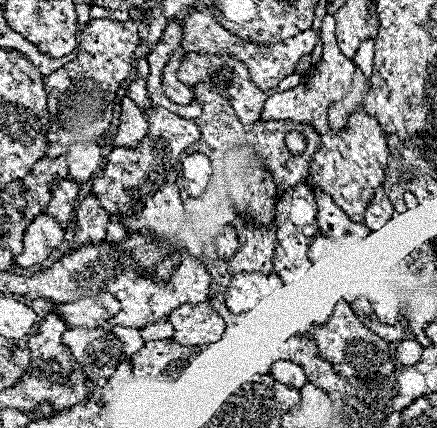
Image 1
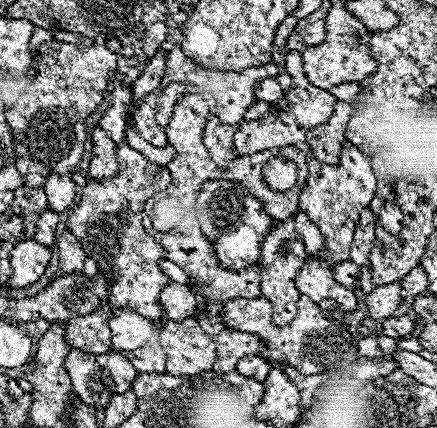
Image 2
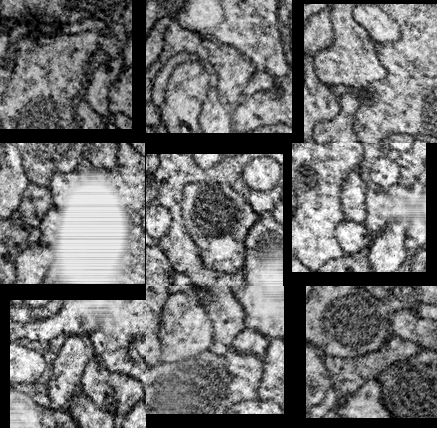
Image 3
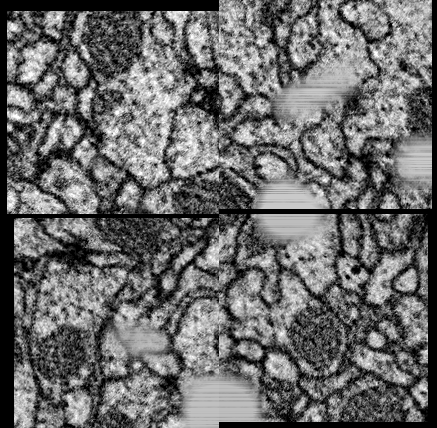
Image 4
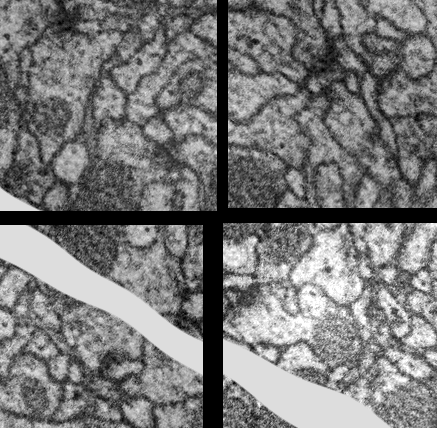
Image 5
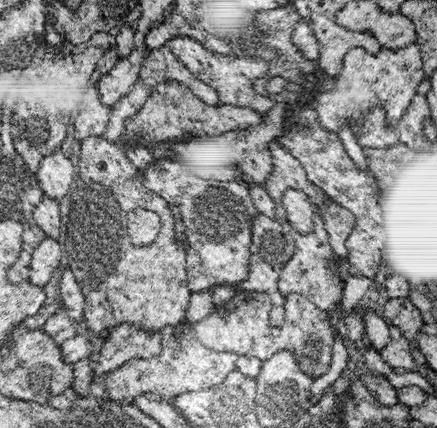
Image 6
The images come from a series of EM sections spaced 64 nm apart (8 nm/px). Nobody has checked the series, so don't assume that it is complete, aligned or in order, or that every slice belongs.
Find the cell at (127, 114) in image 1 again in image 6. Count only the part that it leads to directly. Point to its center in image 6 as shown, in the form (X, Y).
(93, 119)

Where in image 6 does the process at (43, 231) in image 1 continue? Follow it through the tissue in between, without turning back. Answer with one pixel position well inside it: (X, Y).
(45, 261)

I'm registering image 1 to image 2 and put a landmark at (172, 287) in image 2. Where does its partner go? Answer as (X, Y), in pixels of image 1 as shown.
(193, 264)

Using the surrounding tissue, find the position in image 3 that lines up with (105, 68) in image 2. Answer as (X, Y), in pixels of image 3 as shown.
(90, 51)

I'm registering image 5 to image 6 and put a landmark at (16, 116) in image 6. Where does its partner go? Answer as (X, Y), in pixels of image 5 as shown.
(33, 96)

